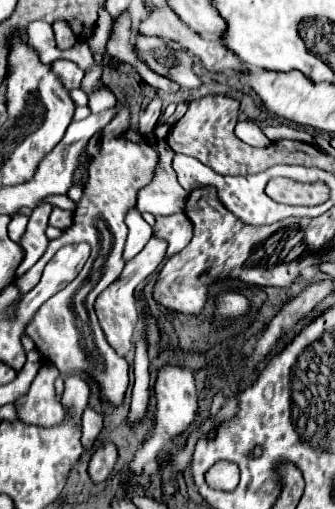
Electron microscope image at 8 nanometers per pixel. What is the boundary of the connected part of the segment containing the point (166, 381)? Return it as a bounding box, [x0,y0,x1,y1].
[130,366,198,476]

